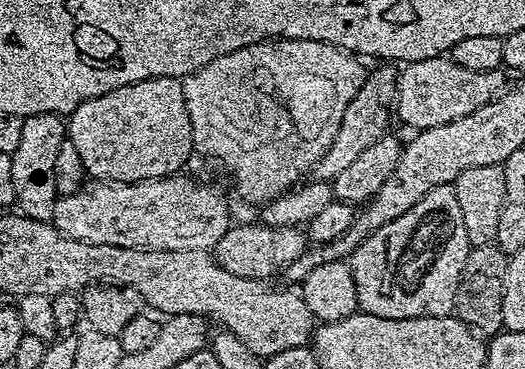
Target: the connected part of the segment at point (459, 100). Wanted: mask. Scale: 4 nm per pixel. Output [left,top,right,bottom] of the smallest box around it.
[396,56,507,131]

